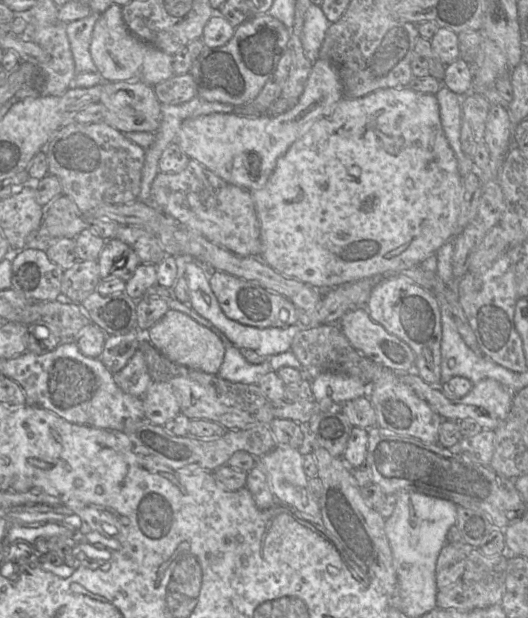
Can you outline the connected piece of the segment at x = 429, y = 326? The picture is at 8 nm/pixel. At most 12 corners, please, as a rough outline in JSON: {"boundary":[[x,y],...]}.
{"boundary":[[405,276],[385,278],[366,310],[441,382],[441,307]]}

